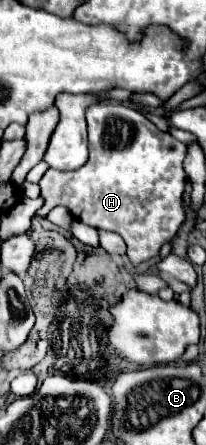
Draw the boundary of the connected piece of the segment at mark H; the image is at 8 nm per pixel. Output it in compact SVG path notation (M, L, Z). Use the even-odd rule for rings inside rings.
M94 103L86 111L88 121L88 139L90 139L90 159L84 167L76 171L56 171L48 169L44 177L40 179L40 189L44 197L44 207L38 211L38 215L46 215L52 207L64 205L70 209L70 213L96 229L102 231L114 231L118 233L126 245L128 245L128 257L134 265L148 261L158 255L160 247L168 243L180 225L186 221L186 209L184 209L184 185L186 185L186 171L184 171L184 159L186 159L186 145L176 141L170 133L158 131L140 111L124 105L124 103Z

